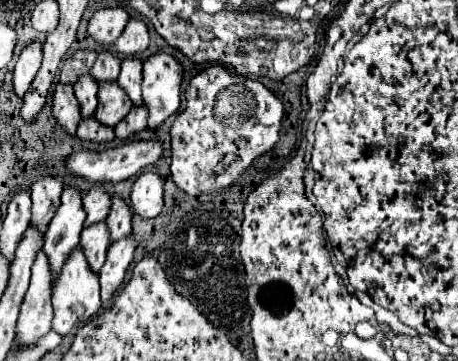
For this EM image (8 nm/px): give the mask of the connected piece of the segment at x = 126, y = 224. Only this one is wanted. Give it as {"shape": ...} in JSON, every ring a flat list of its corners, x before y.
{"shape":[[113,195,111,201,113,201,113,205,111,205,111,211,107,215,107,225,111,229,111,241,115,241,115,239,131,233,133,211,119,195]]}

